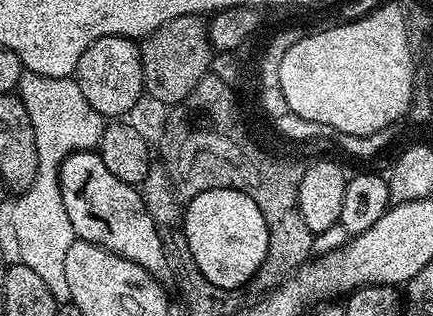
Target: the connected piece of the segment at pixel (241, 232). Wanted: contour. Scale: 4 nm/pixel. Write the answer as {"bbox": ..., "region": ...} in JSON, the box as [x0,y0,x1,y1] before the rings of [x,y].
{"bbox":[182,188,270,286],"region":[[[233,188],[202,190],[202,194],[187,201],[182,212],[182,231],[202,274],[216,280],[216,284],[248,286],[266,258],[270,239],[258,203]]]}

